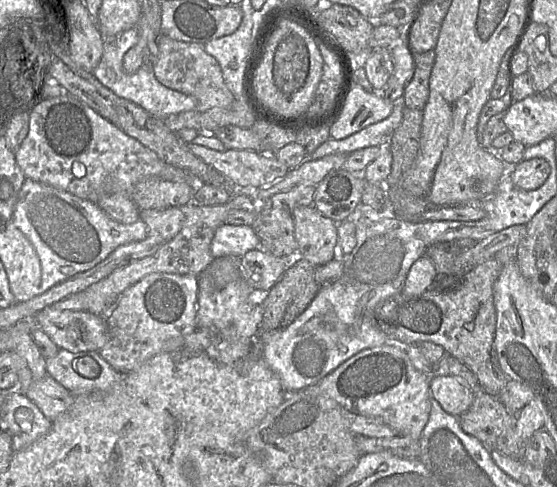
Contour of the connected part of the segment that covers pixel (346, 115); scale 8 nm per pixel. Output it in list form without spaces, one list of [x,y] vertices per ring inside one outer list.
[[[357,83],[352,84],[339,118],[330,124],[330,136],[344,139],[363,128],[387,118],[393,109],[382,93],[367,91]]]

